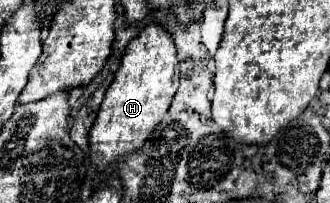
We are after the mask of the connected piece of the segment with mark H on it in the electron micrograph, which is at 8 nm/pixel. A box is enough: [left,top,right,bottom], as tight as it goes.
[90,24,178,168]

